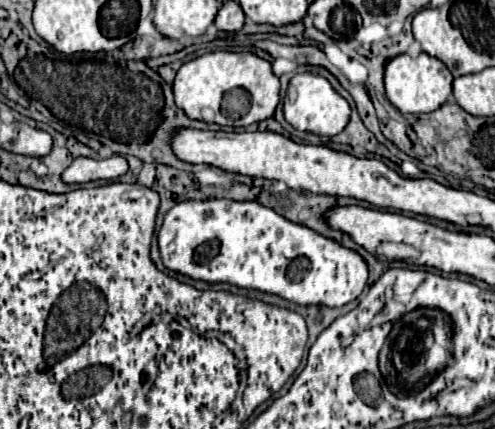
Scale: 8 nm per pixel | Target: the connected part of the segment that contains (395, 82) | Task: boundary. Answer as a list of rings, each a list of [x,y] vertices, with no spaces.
[[[422,52],[418,58],[410,58],[410,54],[400,54],[386,64],[384,86],[388,100],[400,112],[432,112],[440,108],[452,94],[452,74],[444,62],[428,56],[426,52]]]

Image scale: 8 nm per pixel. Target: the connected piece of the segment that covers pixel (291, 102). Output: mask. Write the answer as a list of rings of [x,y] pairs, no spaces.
[[[314,72],[296,74],[288,82],[288,90],[284,96],[284,118],[298,130],[314,132],[320,136],[334,136],[344,130],[350,120],[350,104],[332,88],[332,84]]]

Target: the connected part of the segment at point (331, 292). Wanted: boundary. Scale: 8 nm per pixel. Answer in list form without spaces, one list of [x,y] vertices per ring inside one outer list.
[[[212,198],[204,202],[184,200],[178,202],[164,218],[164,224],[158,232],[160,256],[166,268],[180,274],[192,276],[194,280],[206,282],[230,282],[240,288],[256,288],[270,294],[278,294],[296,304],[324,304],[324,306],[344,306],[350,300],[358,298],[368,280],[366,260],[356,252],[332,238],[308,230],[296,222],[288,222],[272,208],[262,206],[260,202],[238,202],[226,198]]]

